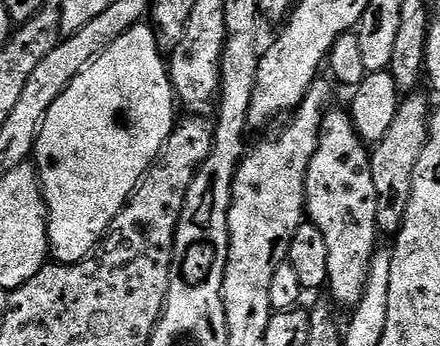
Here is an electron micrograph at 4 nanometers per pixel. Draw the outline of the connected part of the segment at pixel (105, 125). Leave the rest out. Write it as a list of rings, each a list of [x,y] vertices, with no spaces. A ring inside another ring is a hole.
[[[147,23],[135,24],[62,90],[58,102],[44,116],[36,139],[34,163],[48,207],[48,247],[55,263],[79,264],[97,251],[96,243],[105,239],[114,218],[140,187],[170,138],[178,120],[177,105],[170,72],[159,50],[155,31]]]

